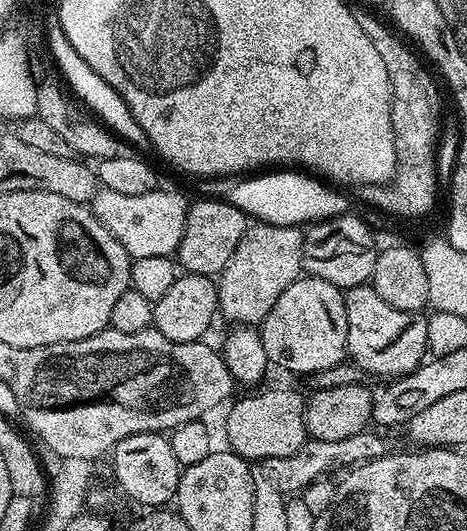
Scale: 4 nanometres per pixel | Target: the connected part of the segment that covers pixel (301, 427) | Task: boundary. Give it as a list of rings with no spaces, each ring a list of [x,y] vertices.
[[[262,391],[247,393],[251,395],[244,399],[236,398],[230,404],[231,412],[227,415],[226,446],[248,461],[289,457],[297,453],[297,449],[301,449],[301,445],[309,438],[305,425],[304,396],[299,396],[295,391]]]

